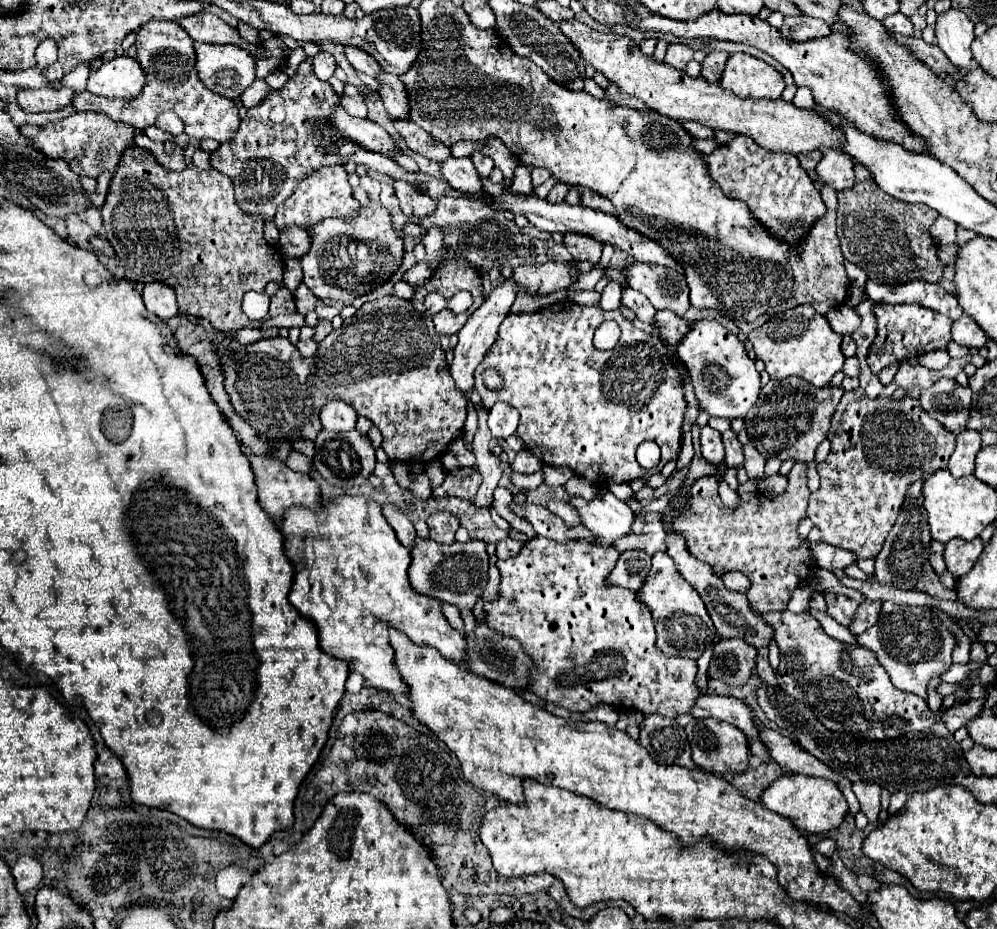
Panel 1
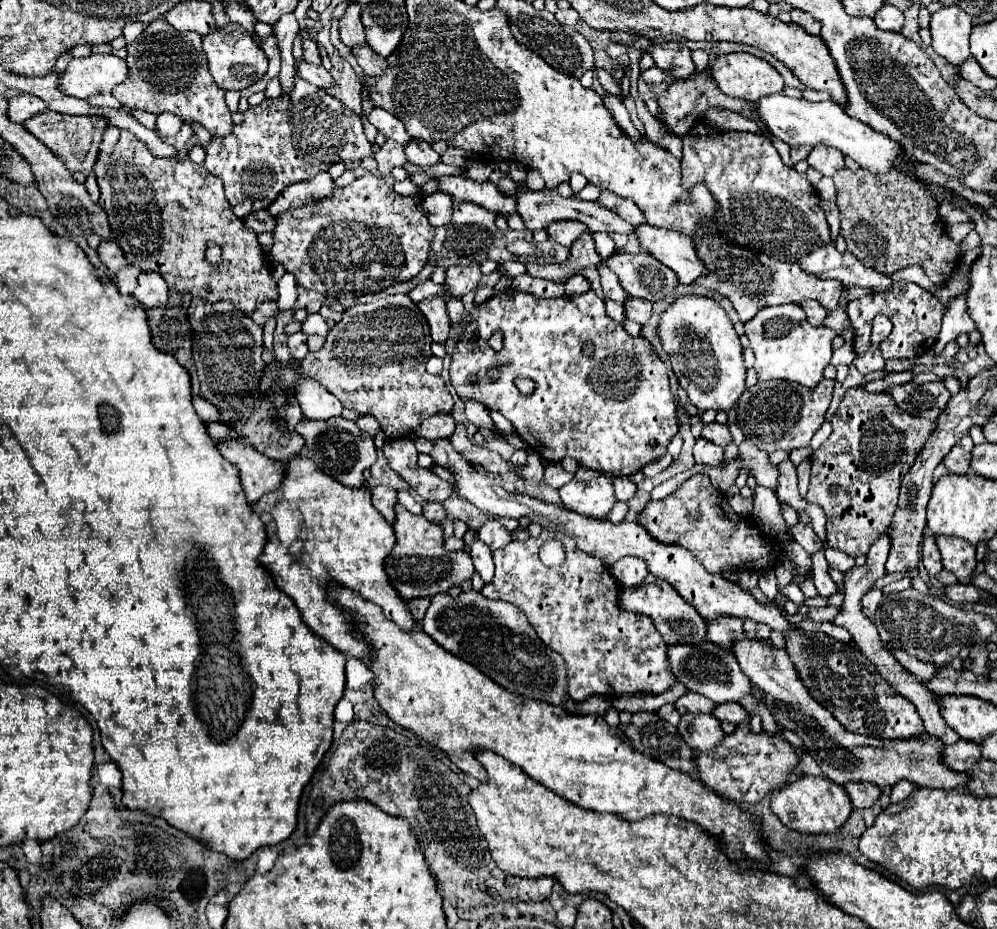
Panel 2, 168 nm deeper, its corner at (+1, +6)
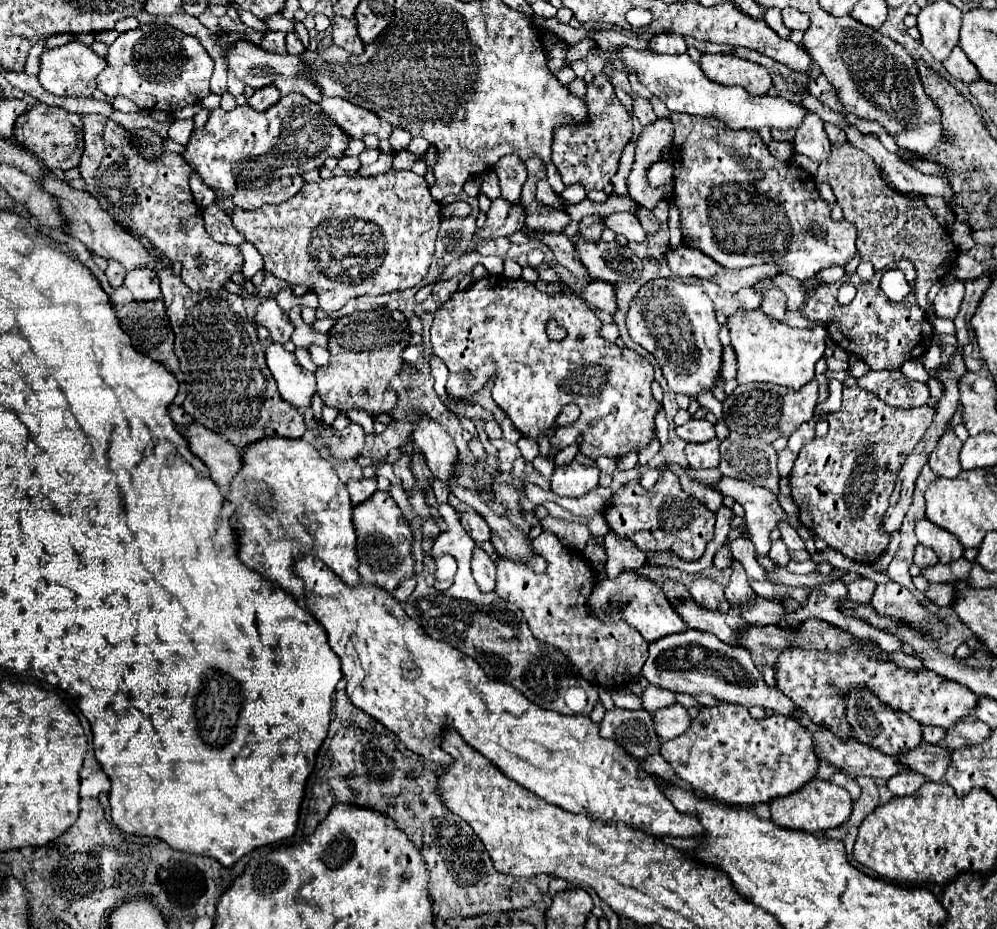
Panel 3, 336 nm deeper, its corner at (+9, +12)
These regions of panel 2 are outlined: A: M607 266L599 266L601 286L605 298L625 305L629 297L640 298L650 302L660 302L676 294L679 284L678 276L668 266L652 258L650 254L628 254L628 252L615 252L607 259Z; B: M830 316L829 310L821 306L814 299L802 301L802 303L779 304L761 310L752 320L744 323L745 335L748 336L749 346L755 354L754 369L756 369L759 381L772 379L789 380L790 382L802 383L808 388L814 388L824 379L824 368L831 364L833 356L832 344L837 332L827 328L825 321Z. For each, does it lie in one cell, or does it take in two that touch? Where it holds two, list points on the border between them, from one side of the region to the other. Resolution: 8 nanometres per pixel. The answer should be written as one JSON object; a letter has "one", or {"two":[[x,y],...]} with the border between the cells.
{"A":{"two":[[607,266],[617,277],[629,296]]},"B":{"two":[[801,303],[807,320],[812,325],[824,325]]}}

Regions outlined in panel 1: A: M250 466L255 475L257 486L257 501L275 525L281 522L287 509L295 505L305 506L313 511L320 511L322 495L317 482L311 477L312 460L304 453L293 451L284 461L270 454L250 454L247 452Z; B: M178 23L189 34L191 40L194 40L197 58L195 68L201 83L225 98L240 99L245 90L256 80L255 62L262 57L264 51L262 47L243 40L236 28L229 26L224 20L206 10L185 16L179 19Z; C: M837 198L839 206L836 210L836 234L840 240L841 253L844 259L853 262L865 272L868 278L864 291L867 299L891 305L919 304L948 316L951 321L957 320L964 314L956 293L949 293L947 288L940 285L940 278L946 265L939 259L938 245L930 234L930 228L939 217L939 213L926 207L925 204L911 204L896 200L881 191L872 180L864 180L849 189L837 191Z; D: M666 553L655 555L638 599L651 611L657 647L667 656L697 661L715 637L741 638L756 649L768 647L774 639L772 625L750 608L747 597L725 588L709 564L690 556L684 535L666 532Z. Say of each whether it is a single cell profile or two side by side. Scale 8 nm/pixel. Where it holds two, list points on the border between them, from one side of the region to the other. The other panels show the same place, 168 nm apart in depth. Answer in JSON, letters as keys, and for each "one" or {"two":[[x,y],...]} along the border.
{"A":{"two":[[284,460],[295,471],[309,474]]},"B":{"two":[[194,42],[235,43],[243,47],[256,60]]},"C":{"two":[[867,279],[889,285],[905,283],[912,279],[924,279],[931,283],[939,283]]},"D":{"two":[[666,552],[675,564],[678,573],[697,592],[718,636]]}}

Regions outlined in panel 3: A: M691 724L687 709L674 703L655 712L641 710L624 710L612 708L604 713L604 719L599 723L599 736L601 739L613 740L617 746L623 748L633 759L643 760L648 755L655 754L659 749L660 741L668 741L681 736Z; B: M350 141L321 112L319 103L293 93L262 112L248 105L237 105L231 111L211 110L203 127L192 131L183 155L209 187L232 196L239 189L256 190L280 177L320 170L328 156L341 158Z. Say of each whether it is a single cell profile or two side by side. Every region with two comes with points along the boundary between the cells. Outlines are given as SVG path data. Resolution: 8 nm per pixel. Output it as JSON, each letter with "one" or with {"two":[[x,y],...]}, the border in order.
{"A":{"two":[[651,713],[650,716],[655,734],[661,740]]},"B":"one"}

